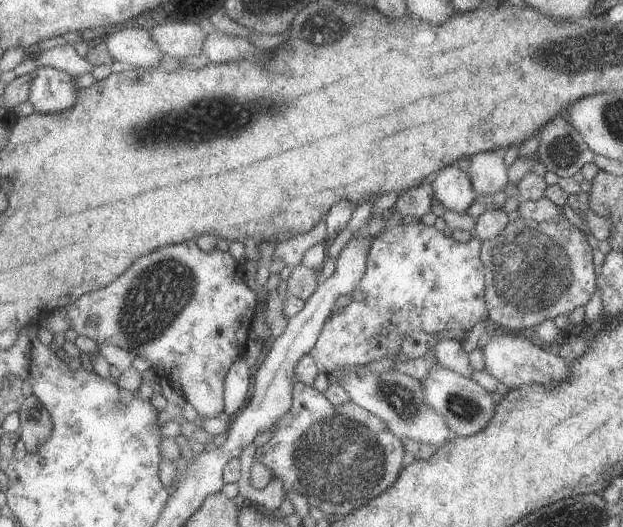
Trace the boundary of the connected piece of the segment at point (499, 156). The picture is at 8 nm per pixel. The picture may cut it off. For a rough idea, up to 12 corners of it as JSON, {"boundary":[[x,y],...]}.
{"boundary":[[508,148],[478,153],[470,177],[479,195],[510,183]]}

